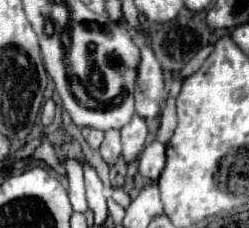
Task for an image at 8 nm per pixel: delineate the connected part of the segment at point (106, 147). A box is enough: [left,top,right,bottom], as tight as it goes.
[100,130,122,166]

